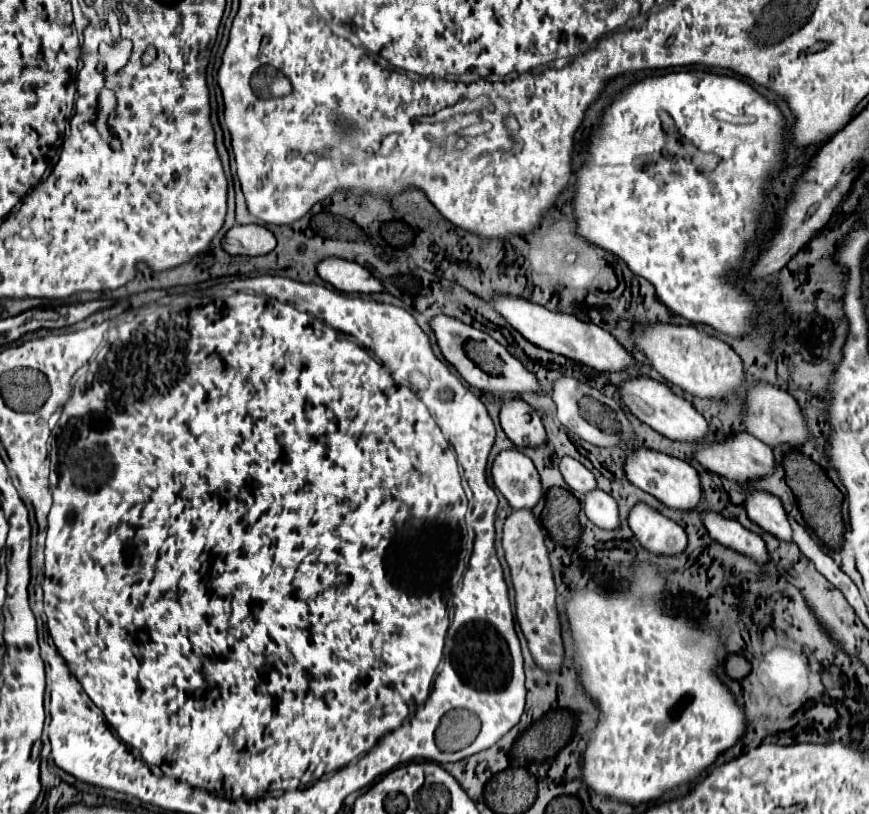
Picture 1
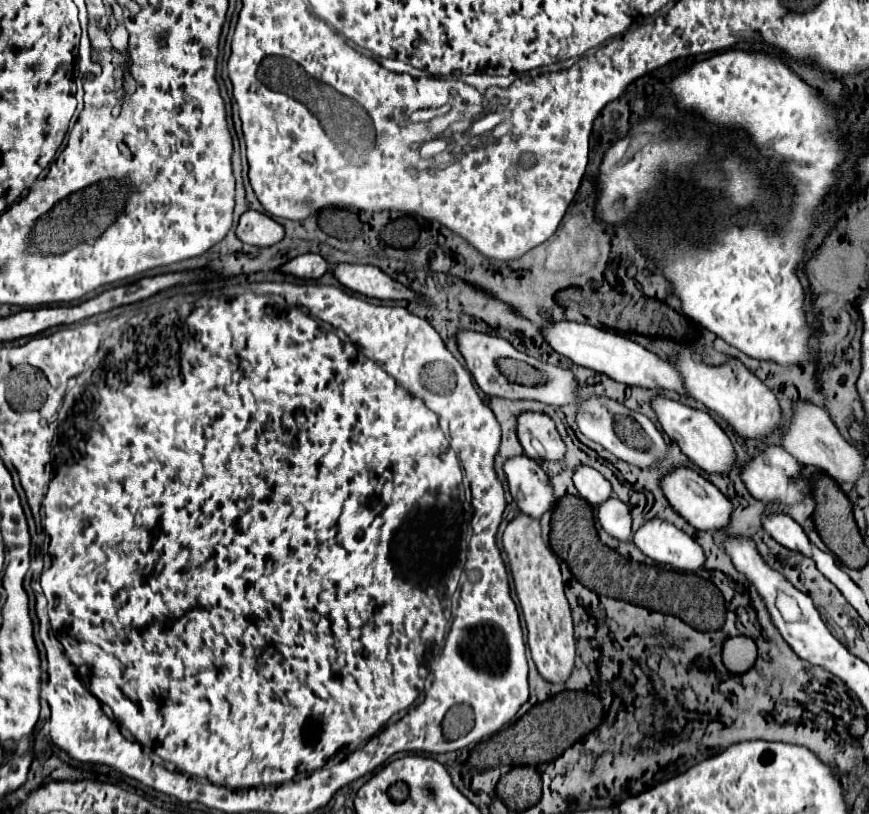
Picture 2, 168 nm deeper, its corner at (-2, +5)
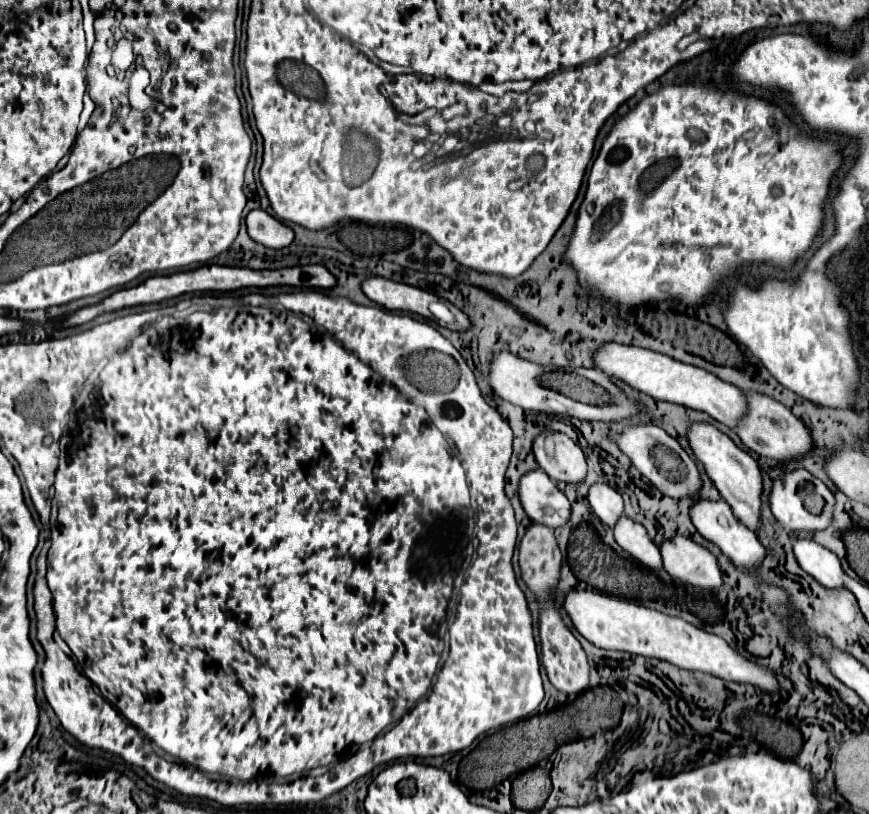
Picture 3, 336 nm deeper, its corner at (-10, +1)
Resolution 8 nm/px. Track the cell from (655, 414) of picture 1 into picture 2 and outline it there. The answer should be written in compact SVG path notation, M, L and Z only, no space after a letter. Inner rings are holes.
M657 396L651 400L651 408L657 414L659 424L663 426L665 434L677 442L677 446L681 448L681 452L693 460L699 468L703 468L705 472L715 472L715 474L723 474L729 472L735 464L735 452L733 452L733 444L727 438L727 434L721 430L721 426L703 410L695 410L689 408L677 400L669 400L663 396Z

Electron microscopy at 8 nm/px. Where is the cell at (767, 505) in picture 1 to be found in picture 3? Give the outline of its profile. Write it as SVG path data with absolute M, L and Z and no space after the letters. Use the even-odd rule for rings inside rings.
M795 538L793 548L795 548L795 558L797 558L799 566L811 578L815 578L821 586L825 586L829 590L845 586L845 580L843 580L845 572L841 568L839 558L831 550L819 546L817 542L807 540L807 538Z

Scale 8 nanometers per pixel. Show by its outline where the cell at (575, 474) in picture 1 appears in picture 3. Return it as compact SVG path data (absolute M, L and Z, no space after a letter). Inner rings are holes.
M607 484L591 486L589 504L597 514L597 518L609 528L613 528L617 520L623 516L623 498L617 490L609 488Z

